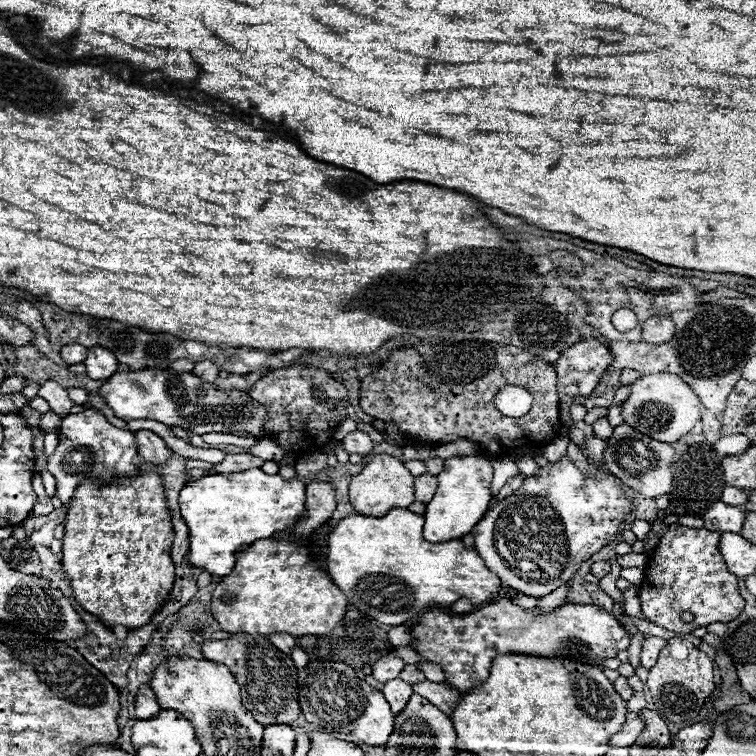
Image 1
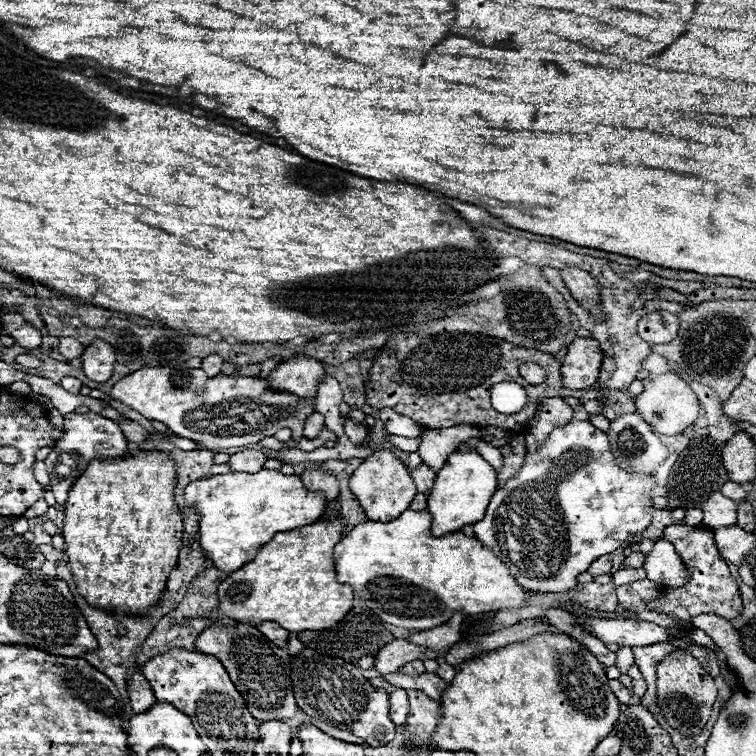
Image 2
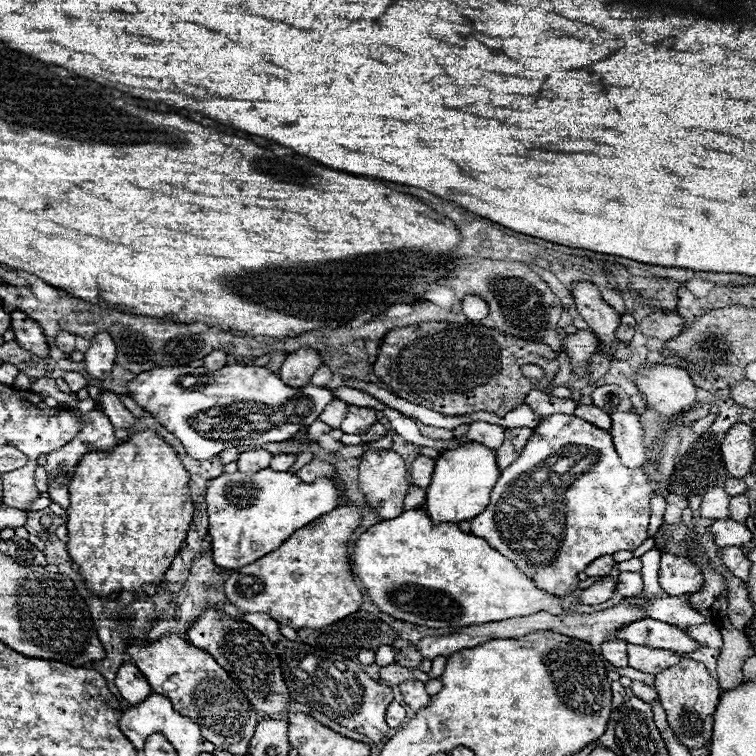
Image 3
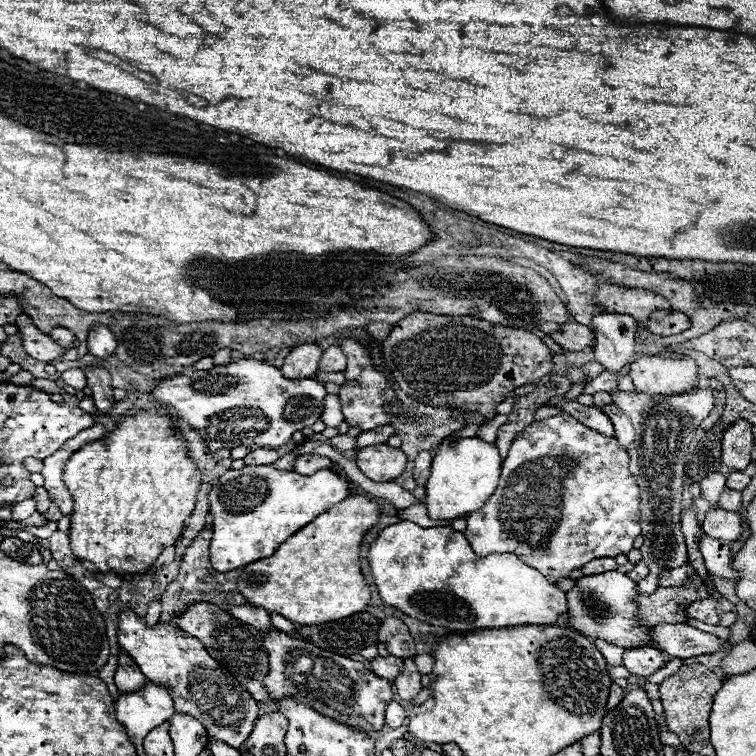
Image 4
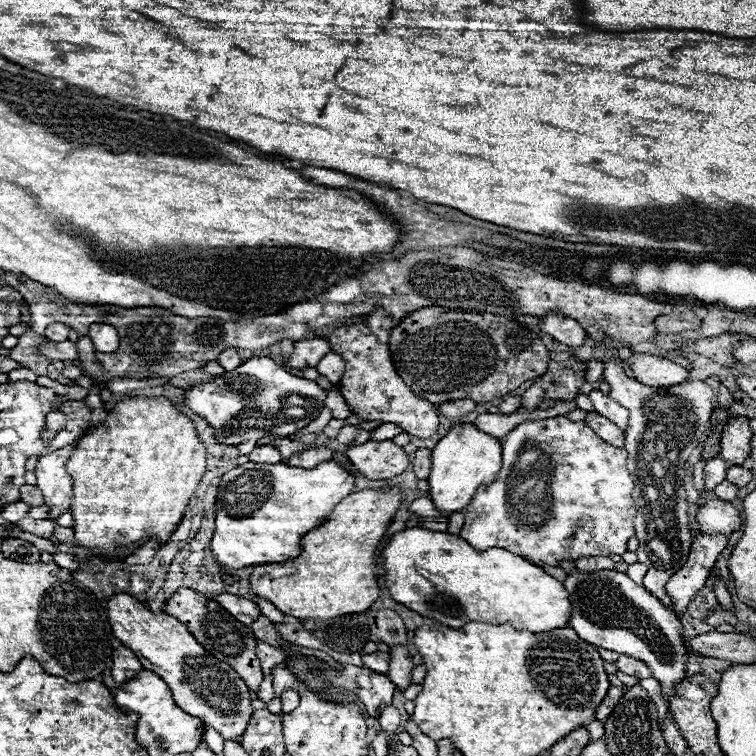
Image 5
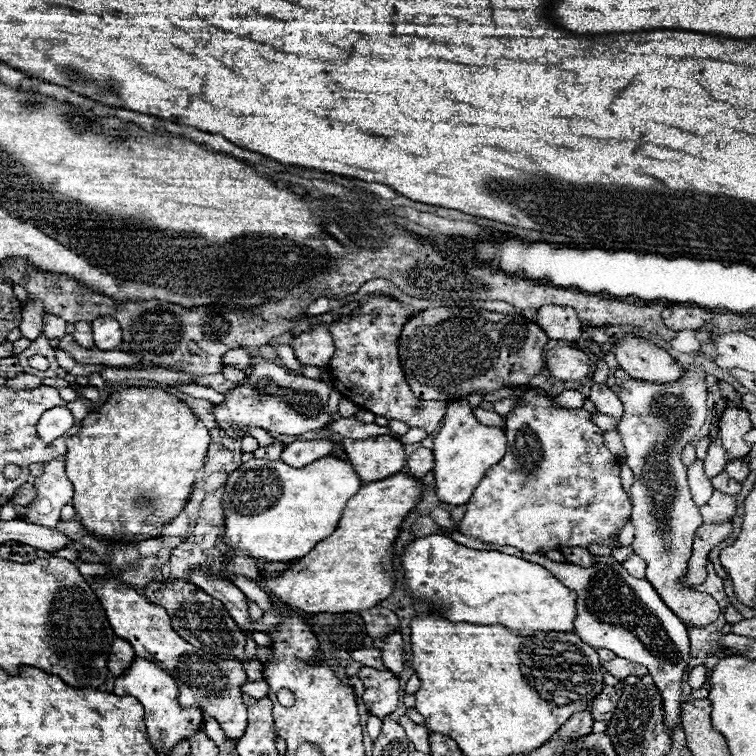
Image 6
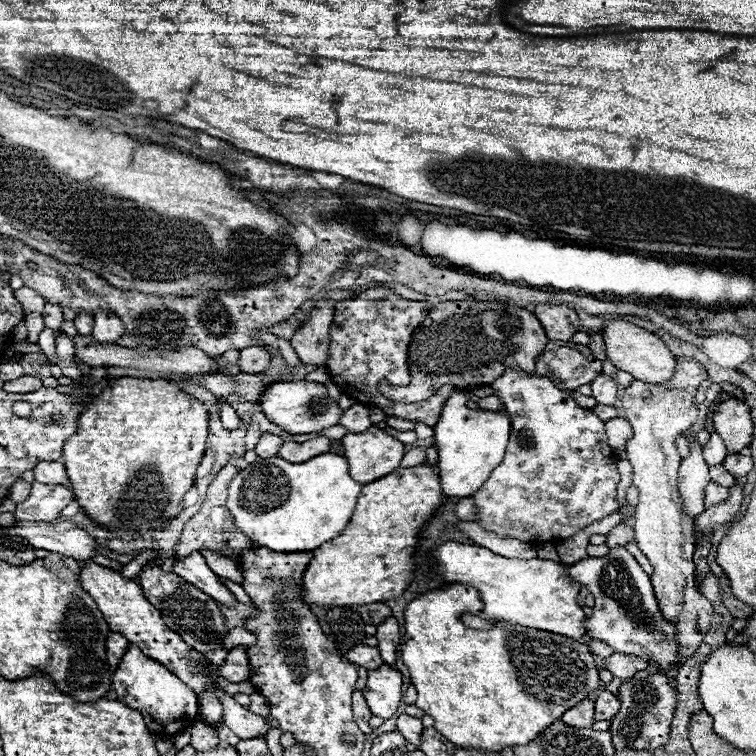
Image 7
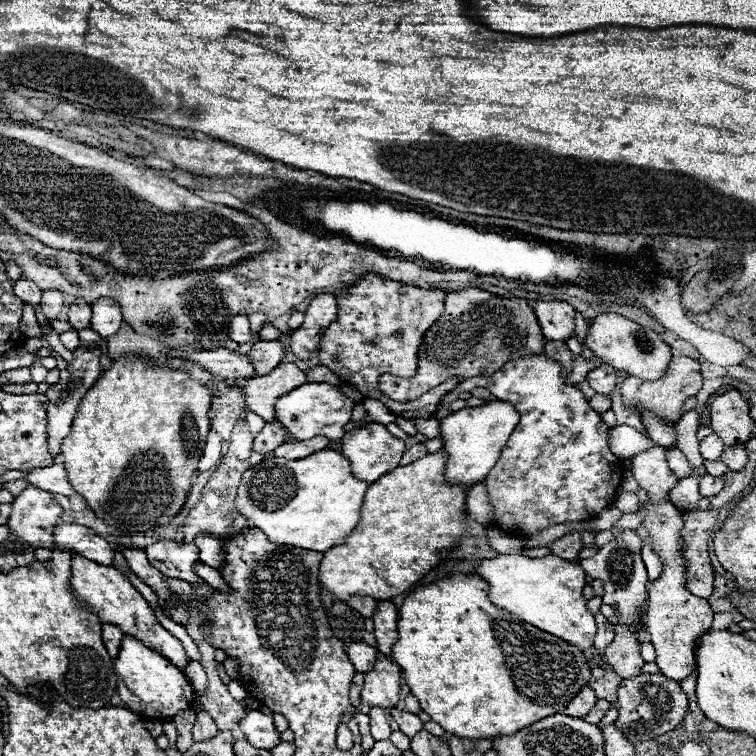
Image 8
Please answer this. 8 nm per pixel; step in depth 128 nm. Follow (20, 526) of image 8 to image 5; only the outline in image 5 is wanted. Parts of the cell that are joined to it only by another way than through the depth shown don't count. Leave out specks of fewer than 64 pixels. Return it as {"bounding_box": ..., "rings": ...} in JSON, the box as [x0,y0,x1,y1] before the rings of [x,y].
{"bounding_box":[36,444,74,520],"rings":[[[68,444],[66,448],[54,450],[42,458],[38,458],[36,464],[36,478],[38,488],[44,494],[46,506],[50,506],[50,520],[56,520],[60,514],[70,510],[72,506],[72,480],[64,470],[66,460],[70,458],[74,444]]]}

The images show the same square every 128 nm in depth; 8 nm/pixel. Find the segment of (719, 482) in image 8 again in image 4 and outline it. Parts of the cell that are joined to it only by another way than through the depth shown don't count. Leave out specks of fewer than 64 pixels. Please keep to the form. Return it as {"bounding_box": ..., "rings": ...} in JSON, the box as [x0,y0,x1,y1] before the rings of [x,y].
{"bounding_box":[702,508,742,542],"rings":[[[714,508],[706,514],[702,530],[704,530],[704,534],[708,534],[712,538],[734,542],[742,536],[742,522],[736,512],[726,512],[722,508]]]}

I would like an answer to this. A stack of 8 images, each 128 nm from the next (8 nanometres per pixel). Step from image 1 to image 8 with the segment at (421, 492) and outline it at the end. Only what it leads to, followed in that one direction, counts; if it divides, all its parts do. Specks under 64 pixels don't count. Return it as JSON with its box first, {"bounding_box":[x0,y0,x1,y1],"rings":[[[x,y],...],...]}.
{"bounding_box":[400,444,428,466],"rings":[[[414,444],[414,446],[410,446],[410,448],[404,452],[404,456],[402,456],[402,460],[400,460],[400,466],[412,464],[412,462],[416,462],[416,460],[424,458],[426,454],[428,454],[428,450],[426,450],[426,446],[424,446],[424,444]]]}

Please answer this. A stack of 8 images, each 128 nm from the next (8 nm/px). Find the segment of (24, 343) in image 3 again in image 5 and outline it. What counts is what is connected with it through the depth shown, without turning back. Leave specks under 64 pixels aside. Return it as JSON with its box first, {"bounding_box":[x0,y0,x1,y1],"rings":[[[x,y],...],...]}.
{"bounding_box":[38,340,78,360],"rings":[[[66,340],[66,342],[44,342],[40,348],[38,348],[38,354],[50,358],[50,360],[76,360],[78,358],[78,352],[76,352],[76,346]]]}

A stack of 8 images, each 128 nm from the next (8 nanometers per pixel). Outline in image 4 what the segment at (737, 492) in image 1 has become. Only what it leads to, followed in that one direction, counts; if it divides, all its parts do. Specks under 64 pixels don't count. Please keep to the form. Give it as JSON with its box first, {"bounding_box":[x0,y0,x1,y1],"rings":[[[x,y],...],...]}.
{"bounding_box":[728,472,750,490],"rings":[[[730,472],[728,474],[728,486],[734,490],[744,490],[750,484],[750,476],[746,476],[744,472]]]}

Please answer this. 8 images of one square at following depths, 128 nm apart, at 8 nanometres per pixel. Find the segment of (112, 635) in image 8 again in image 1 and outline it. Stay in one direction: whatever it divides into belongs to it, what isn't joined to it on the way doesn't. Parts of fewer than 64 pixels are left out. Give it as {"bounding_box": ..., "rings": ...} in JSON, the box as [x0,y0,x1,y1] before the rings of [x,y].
{"bounding_box":[136,686,162,720],"rings":[[[142,686],[140,690],[138,690],[138,696],[136,696],[136,718],[138,720],[146,720],[146,718],[152,718],[152,716],[156,716],[162,708],[158,706],[158,702],[156,702],[156,696],[154,696],[154,692],[152,692],[152,688],[150,686]]]}

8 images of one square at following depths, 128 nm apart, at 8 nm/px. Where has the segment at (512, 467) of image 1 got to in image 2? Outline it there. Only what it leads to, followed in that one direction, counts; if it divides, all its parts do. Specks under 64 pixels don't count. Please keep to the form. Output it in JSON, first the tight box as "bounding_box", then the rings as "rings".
{"bounding_box":[460,438,504,472],"rings":[[[471,438],[468,441],[462,442],[460,445],[468,445],[470,447],[475,448],[492,464],[492,468],[496,470],[496,472],[500,472],[500,468],[502,468],[502,460],[504,460],[504,456],[500,454],[500,450],[498,448],[494,448],[492,444],[488,444],[488,442],[482,442],[480,438]]]}

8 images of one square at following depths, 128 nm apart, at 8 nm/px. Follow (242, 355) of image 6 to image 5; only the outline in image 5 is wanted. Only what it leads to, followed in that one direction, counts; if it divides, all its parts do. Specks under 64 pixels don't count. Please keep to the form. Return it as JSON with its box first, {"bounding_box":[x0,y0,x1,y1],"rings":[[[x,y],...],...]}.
{"bounding_box":[218,350,240,370],"rings":[[[224,350],[220,356],[218,356],[218,362],[224,370],[234,370],[238,364],[240,364],[240,358],[236,354],[236,350]]]}

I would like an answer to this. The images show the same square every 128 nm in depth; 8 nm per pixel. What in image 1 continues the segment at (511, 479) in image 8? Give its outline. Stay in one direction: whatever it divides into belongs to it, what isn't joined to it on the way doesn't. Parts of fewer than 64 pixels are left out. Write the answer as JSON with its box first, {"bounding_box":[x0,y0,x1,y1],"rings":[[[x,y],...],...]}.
{"bounding_box":[472,438,632,598],"rings":[[[592,438],[588,446],[582,450],[582,454],[590,460],[596,478],[588,478],[582,472],[578,472],[578,468],[574,468],[574,464],[570,464],[570,460],[566,460],[564,456],[560,462],[554,462],[550,470],[540,470],[538,476],[528,476],[522,488],[514,492],[514,496],[508,496],[506,500],[494,504],[484,514],[484,518],[474,526],[472,530],[476,538],[474,548],[478,550],[486,566],[500,576],[504,586],[510,586],[532,598],[542,598],[554,592],[558,586],[566,584],[574,576],[574,572],[580,568],[582,562],[586,562],[592,554],[608,546],[614,540],[618,526],[630,518],[632,508],[630,500],[622,490],[622,482],[610,474],[604,474],[594,464],[594,460],[602,460],[604,448],[606,448],[604,440]]]}

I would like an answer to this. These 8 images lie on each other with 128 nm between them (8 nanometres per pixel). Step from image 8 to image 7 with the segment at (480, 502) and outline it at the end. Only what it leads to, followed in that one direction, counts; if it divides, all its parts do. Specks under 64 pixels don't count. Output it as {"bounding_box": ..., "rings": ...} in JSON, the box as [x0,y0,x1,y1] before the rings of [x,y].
{"bounding_box":[454,498,474,522],"rings":[[[464,498],[464,500],[460,500],[460,502],[456,502],[456,508],[454,508],[454,512],[456,512],[456,516],[460,518],[460,520],[470,520],[470,522],[474,522],[474,502],[472,502],[472,498]]]}

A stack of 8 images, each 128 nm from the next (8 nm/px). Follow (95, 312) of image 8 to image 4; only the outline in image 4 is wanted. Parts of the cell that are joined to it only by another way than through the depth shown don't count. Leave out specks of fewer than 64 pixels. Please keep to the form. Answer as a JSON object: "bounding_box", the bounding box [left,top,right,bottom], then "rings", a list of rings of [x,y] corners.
{"bounding_box":[88,324,116,360],"rings":[[[94,324],[88,334],[88,352],[94,358],[104,360],[110,354],[114,354],[114,350],[116,350],[116,338],[114,338],[112,330],[104,324]]]}

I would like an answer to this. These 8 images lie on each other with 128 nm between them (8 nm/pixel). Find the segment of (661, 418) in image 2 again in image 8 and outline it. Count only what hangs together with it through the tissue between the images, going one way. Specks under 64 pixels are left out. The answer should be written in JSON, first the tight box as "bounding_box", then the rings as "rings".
{"bounding_box":[586,314,672,380],"rings":[[[600,314],[594,318],[594,322],[588,328],[586,346],[598,356],[602,362],[610,364],[612,368],[620,372],[628,372],[630,376],[636,376],[640,380],[660,380],[668,364],[672,360],[672,350],[668,344],[664,344],[662,336],[652,332],[650,328],[644,328],[620,314]]]}

